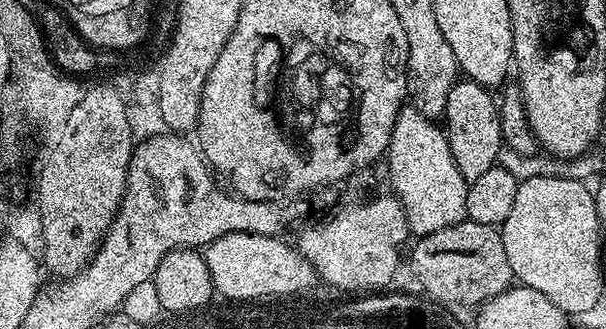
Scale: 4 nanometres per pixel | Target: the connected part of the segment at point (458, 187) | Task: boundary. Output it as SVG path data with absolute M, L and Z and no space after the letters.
M406 106L397 115L389 143L388 160L389 180L394 188L392 191L405 207L405 217L414 237L435 234L435 230L455 226L466 219L469 185L463 174L459 174L459 166L455 166L449 137L434 121L419 114L417 108Z

